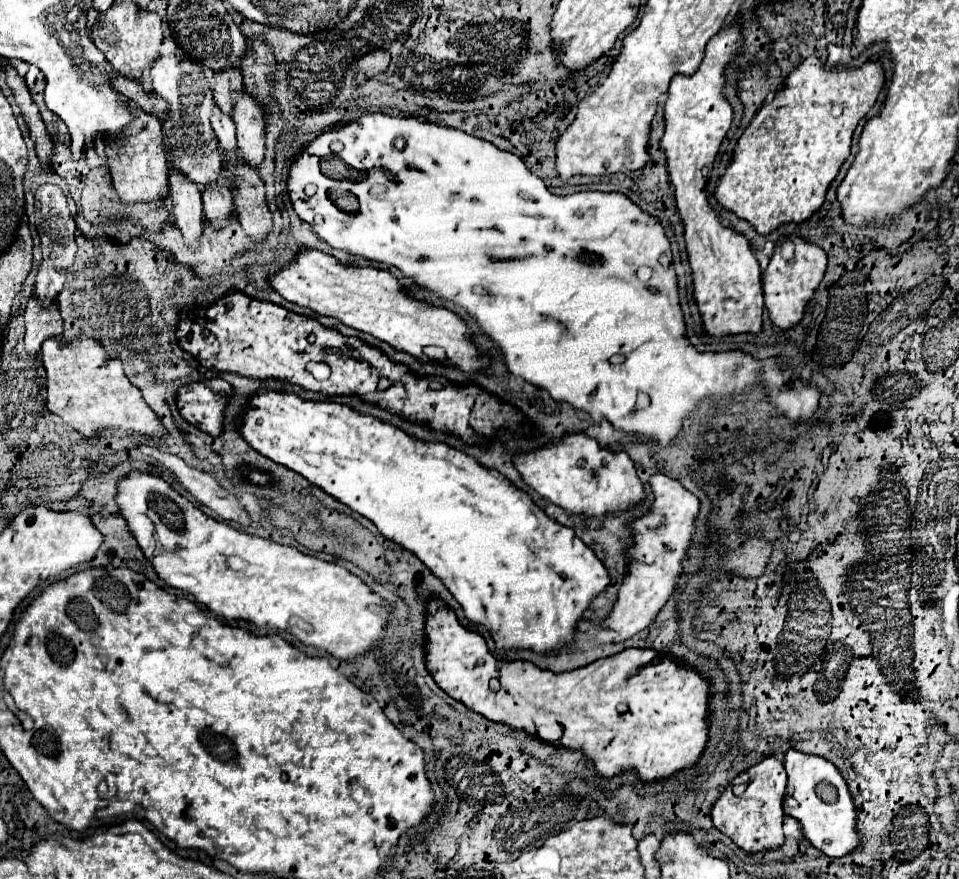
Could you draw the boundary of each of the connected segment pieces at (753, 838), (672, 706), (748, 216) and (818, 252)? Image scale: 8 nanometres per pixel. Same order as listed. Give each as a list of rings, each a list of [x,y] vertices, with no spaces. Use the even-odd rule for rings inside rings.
[[[768,757],[762,763],[748,769],[746,773],[738,775],[734,781],[746,781],[746,777],[748,777],[748,783],[742,797],[736,797],[730,787],[714,803],[712,807],[714,827],[724,835],[728,835],[748,855],[778,849],[784,845],[784,833],[782,833],[782,819],[784,819],[782,801],[786,793],[784,765],[776,757]]]
[[[432,601],[428,605],[426,639],[426,667],[446,695],[494,723],[526,731],[538,743],[552,743],[572,751],[582,751],[582,755],[594,763],[600,777],[612,779],[624,771],[632,771],[642,783],[664,781],[674,773],[696,765],[708,745],[712,719],[710,679],[700,677],[692,665],[662,655],[656,649],[624,649],[582,669],[556,675],[552,671],[542,671],[528,661],[506,663],[494,659],[482,635],[464,629],[454,611],[444,607],[440,601]]]
[[[818,57],[804,59],[738,139],[734,157],[714,191],[716,201],[746,219],[760,235],[782,223],[800,223],[812,217],[850,153],[856,125],[872,109],[882,87],[884,69],[880,61],[866,61],[858,69],[848,69],[844,65],[826,67]],[[834,105],[842,107],[840,117],[832,115]]]
[[[792,237],[794,239],[794,255],[790,261],[786,261],[780,255],[780,247],[776,243],[774,253],[770,257],[770,263],[762,275],[762,291],[764,291],[764,303],[766,309],[770,313],[770,319],[774,325],[778,325],[780,329],[788,329],[792,325],[796,325],[802,319],[804,307],[808,303],[808,299],[812,297],[814,289],[818,287],[818,283],[822,281],[822,275],[826,271],[826,253],[824,249],[820,249],[818,245],[802,239],[802,237]]]

